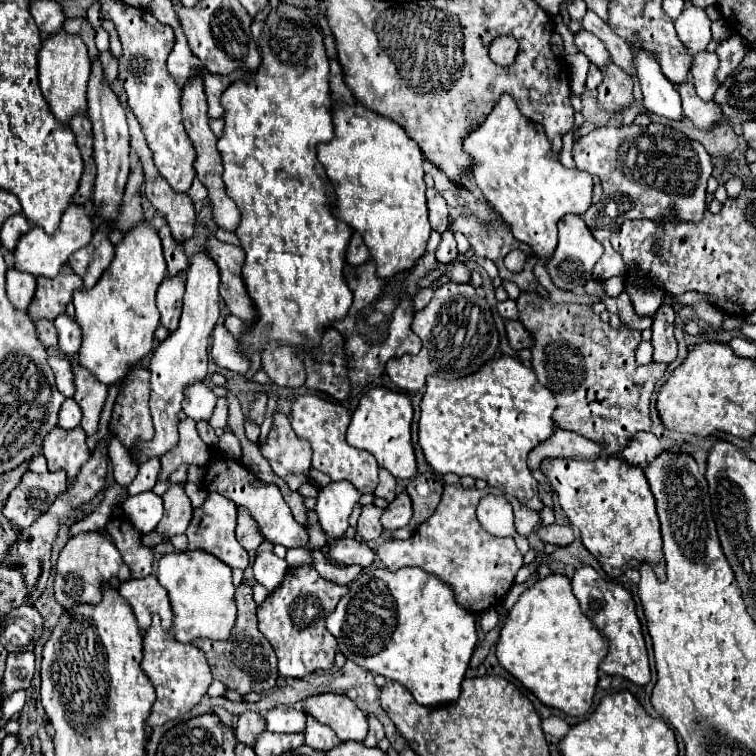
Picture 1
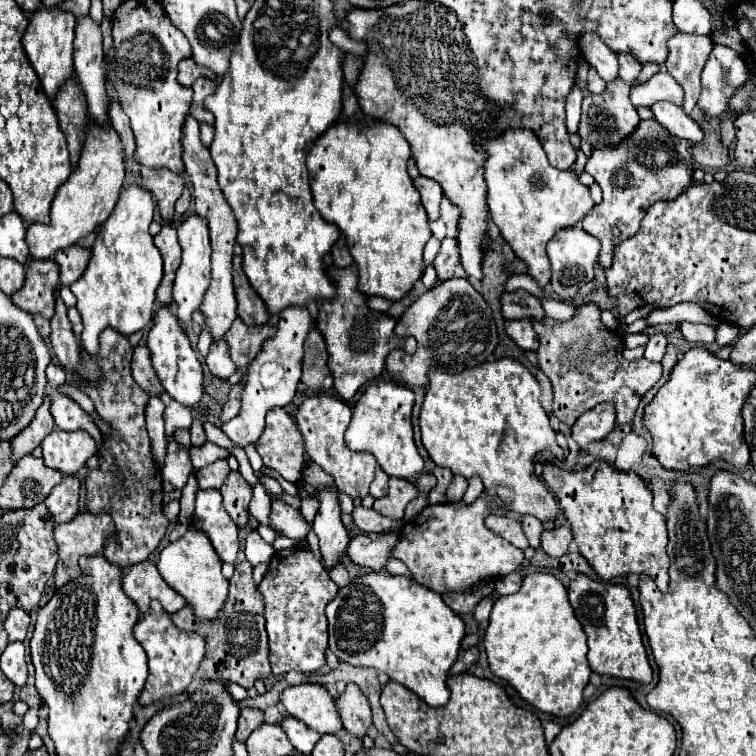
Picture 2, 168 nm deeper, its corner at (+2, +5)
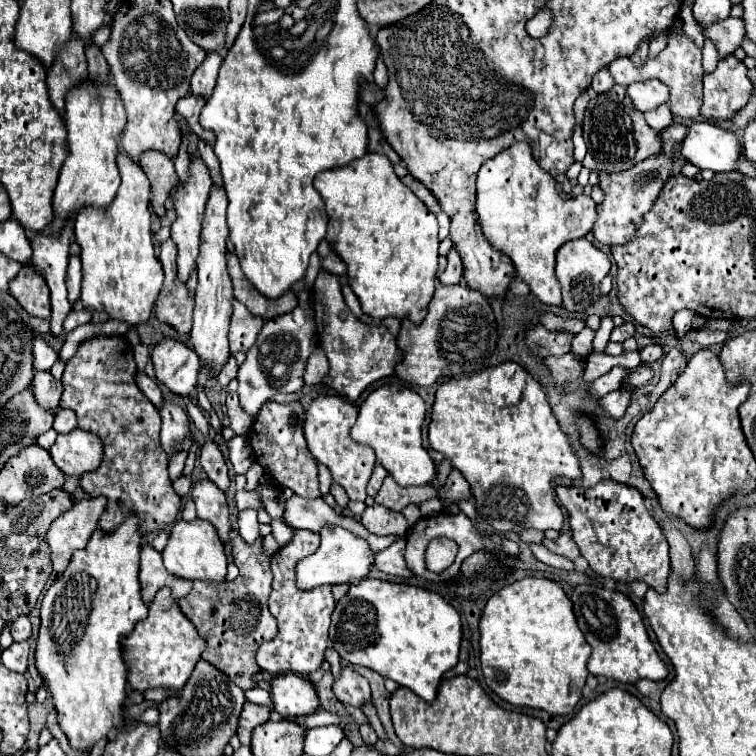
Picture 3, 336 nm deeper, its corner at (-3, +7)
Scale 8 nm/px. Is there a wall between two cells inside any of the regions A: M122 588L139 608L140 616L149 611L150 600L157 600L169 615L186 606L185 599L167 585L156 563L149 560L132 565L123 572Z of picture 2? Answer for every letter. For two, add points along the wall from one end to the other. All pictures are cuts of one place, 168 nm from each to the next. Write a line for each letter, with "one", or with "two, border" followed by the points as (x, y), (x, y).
A: one

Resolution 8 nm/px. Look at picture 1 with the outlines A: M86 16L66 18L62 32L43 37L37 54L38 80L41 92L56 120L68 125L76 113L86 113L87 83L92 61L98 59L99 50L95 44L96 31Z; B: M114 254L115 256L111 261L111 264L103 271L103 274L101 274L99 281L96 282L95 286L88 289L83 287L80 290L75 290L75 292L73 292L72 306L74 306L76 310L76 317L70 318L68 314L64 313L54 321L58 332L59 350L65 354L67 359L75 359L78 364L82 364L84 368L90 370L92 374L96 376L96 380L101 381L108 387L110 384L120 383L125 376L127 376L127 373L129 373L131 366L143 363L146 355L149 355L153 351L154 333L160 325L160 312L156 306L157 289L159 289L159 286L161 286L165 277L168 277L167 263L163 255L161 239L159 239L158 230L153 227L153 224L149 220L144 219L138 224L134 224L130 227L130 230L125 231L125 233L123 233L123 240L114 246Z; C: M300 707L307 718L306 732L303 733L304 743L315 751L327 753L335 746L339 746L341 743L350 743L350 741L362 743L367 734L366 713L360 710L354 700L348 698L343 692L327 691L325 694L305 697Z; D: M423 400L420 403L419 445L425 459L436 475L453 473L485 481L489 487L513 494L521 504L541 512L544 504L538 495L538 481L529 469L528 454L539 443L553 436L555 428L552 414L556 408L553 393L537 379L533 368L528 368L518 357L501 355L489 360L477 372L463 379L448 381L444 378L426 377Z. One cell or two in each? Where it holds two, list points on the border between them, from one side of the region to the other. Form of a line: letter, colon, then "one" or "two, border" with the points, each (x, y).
A: two, border (63, 31), (77, 34), (85, 44), (87, 54), (92, 60)
B: two, border (75, 318), (81, 331), (81, 343), (75, 358)
C: two, border (306, 715), (311, 715), (319, 722), (327, 725), (341, 742)
D: one

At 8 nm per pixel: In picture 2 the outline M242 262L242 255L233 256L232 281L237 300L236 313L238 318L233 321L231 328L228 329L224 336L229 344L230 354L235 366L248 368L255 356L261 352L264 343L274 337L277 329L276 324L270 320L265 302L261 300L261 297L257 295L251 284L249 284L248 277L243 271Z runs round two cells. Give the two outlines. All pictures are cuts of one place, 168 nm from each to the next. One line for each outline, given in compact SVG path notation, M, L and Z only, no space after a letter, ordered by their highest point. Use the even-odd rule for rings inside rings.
M242 255L233 256L232 281L237 300L237 316L246 325L264 325L264 323L271 321L270 315L265 302L261 300L261 297L249 284L248 277L243 271L242 262Z
M236 318L224 335L235 366L248 368L255 356L261 352L264 343L272 339L276 331L276 324L272 321L264 325L249 326Z

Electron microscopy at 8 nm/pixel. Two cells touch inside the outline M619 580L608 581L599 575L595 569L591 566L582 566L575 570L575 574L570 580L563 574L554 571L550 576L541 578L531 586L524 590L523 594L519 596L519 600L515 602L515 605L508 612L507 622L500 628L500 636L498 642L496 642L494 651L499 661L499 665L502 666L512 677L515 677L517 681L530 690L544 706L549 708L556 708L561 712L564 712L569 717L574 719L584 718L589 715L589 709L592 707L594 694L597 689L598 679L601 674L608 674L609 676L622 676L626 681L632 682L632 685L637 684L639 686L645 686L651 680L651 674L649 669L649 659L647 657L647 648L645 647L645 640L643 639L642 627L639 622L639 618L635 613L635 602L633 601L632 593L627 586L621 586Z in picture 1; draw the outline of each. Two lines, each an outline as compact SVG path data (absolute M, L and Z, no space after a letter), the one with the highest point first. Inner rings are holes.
M582 566L575 570L570 580L572 592L579 602L579 609L595 626L596 631L607 639L607 655L599 664L601 674L622 676L632 685L645 686L651 680L647 648L643 639L642 627L635 613L635 602L627 586L621 586L621 581L608 581L599 575L591 566Z
M554 571L550 576L537 580L519 596L508 615L507 622L499 630L500 636L494 648L499 665L521 682L526 690L533 692L544 706L556 708L574 719L589 715L601 676L599 664L607 655L608 642L580 611L570 579L563 572Z

